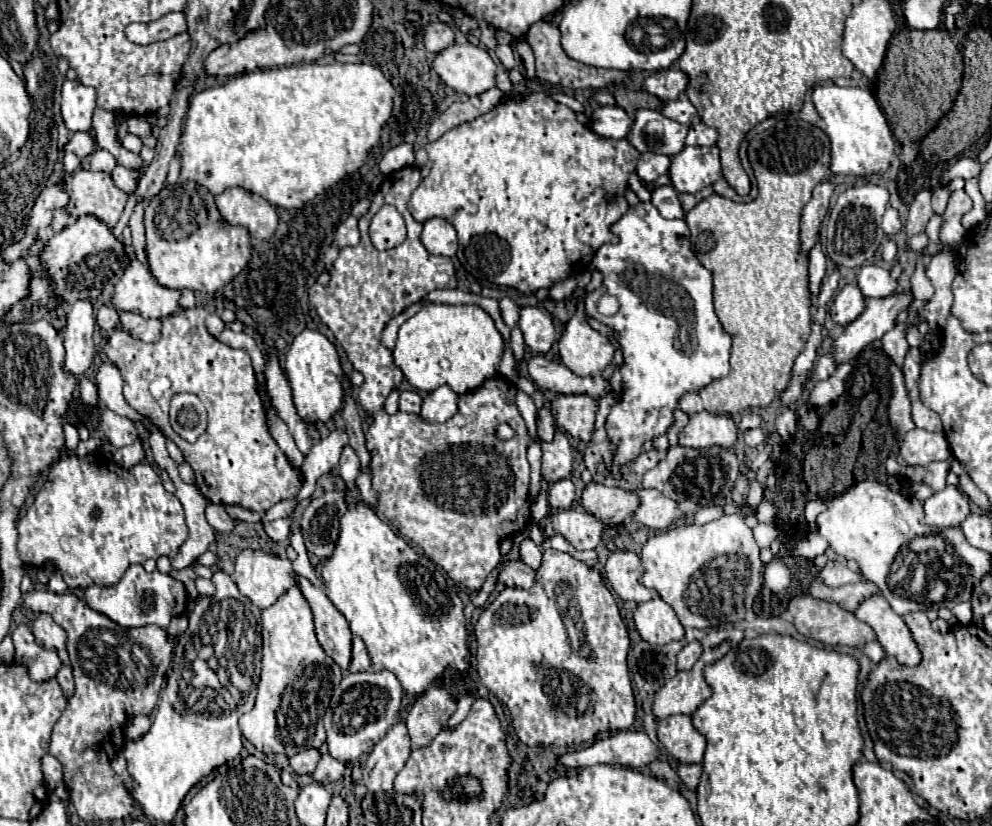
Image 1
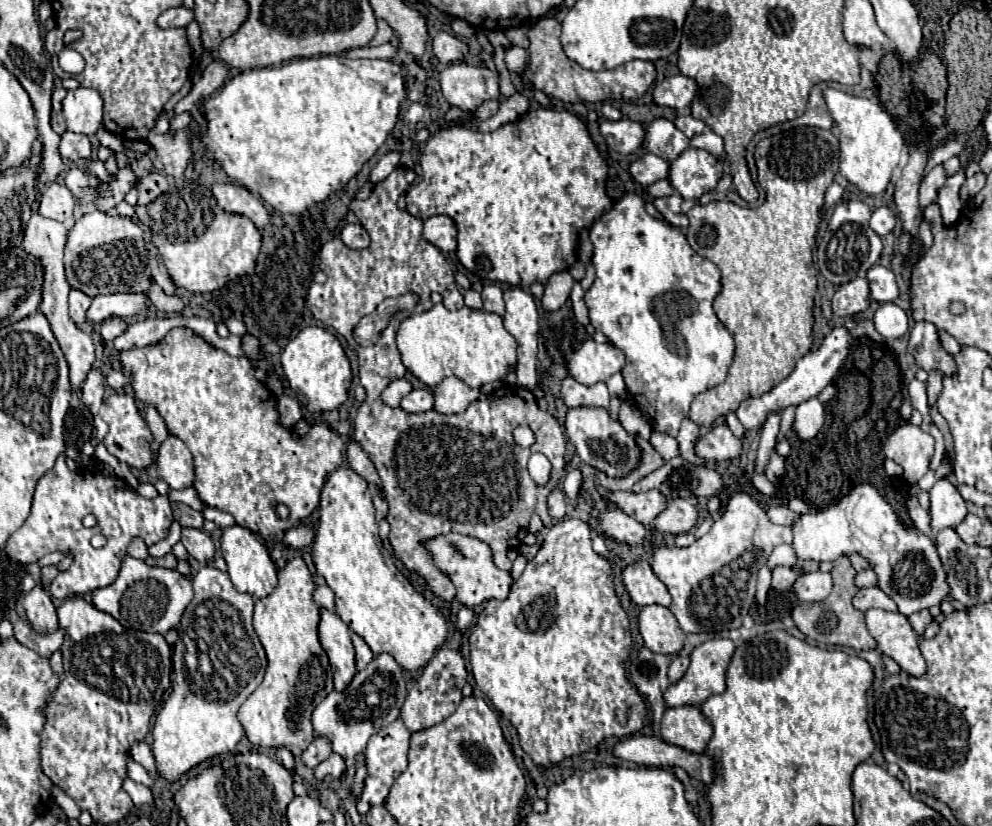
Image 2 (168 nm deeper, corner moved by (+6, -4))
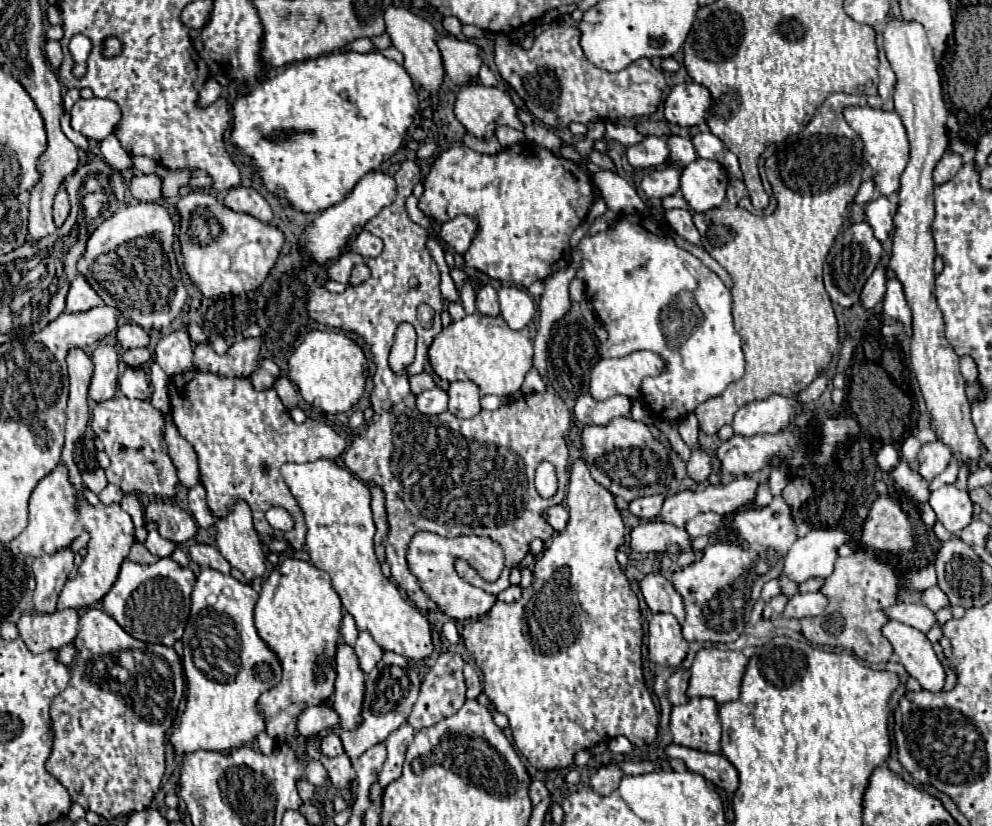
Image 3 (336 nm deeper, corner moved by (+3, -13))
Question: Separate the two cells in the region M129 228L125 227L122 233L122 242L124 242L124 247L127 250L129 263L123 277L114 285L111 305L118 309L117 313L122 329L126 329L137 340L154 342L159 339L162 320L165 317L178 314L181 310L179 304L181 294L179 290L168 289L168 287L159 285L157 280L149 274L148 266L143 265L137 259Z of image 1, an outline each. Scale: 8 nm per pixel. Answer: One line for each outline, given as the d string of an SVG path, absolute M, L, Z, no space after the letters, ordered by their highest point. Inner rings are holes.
M125 227L122 233L122 242L124 242L124 247L127 250L129 263L127 264L123 277L114 285L115 288L112 293L111 305L118 310L137 313L145 318L152 318L152 320L164 320L165 317L178 314L181 310L179 304L179 298L181 297L180 291L159 285L157 280L149 274L148 266L143 265L136 257L132 234L129 228Z
M117 310L117 313L120 326L126 329L131 336L145 342L158 341L162 320L152 320L152 318L145 318L137 313L123 310Z

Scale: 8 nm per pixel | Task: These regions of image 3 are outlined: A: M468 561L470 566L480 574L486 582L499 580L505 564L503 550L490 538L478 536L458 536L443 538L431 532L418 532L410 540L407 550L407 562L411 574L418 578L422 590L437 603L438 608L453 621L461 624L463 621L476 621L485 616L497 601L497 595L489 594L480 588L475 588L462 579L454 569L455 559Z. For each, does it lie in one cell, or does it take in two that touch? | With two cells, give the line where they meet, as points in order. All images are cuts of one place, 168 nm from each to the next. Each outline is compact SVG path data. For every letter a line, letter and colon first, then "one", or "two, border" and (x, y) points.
A: one

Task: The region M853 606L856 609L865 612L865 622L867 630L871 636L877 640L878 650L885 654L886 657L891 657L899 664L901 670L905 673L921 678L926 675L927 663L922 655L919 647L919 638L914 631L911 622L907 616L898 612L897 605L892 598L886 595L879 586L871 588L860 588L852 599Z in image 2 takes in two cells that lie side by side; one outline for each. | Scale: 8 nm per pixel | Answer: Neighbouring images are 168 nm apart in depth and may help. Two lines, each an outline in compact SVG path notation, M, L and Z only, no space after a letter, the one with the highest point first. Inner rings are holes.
M879 586L871 588L860 588L852 599L853 606L856 609L867 612L869 609L884 609L889 612L898 612L897 605L892 598L886 595Z
M874 608L865 612L865 622L869 633L877 640L877 649L880 652L885 654L886 657L894 659L905 673L916 678L926 675L927 663L920 651L919 638L907 616L903 616L899 612L889 612L884 609Z

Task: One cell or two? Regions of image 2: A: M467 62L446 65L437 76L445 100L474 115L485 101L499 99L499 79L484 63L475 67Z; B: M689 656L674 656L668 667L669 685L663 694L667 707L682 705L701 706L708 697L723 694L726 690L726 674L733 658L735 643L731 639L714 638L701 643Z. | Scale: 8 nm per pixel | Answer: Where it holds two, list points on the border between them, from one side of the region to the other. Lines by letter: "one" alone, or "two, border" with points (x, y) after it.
A: one
B: two, border (690, 657), (689, 664), (680, 679), (669, 684)

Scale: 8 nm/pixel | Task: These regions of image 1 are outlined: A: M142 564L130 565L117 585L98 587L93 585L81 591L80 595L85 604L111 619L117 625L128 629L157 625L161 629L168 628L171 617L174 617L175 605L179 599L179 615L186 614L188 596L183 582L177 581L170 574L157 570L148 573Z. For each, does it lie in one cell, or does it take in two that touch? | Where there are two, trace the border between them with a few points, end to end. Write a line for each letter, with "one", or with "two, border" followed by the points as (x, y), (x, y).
A: one

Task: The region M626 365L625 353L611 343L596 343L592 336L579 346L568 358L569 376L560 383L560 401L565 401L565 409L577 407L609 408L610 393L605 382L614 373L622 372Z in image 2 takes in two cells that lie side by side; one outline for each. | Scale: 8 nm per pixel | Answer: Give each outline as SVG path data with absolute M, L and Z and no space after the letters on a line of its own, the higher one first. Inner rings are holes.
M592 336L586 338L567 362L570 377L587 386L606 382L614 373L622 372L625 365L623 351L611 343L596 343Z
M569 375L562 379L560 385L560 401L565 401L565 409L577 407L609 408L611 397L605 382L587 386L582 385Z

